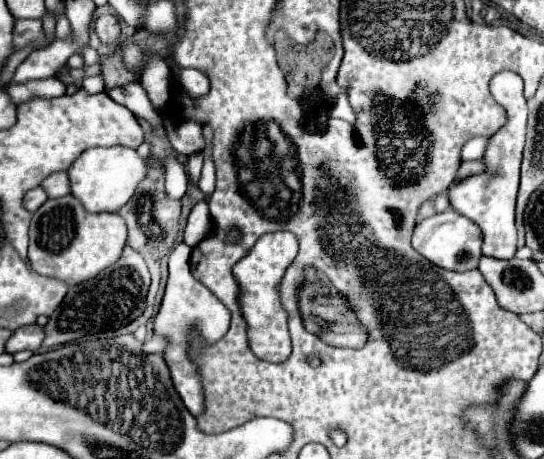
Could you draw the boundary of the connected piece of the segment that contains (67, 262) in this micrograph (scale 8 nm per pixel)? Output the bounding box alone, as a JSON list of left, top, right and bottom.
[28,195,126,285]

